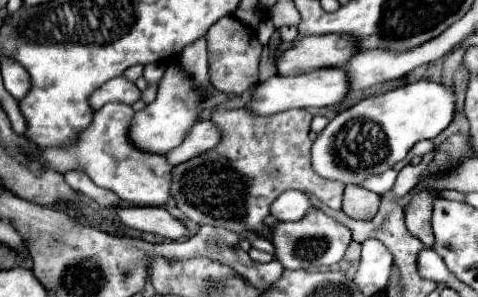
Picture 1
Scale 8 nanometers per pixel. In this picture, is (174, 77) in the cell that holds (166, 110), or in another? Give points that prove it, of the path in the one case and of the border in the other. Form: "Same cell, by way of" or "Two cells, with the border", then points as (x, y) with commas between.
Same cell, by way of (167, 94)

